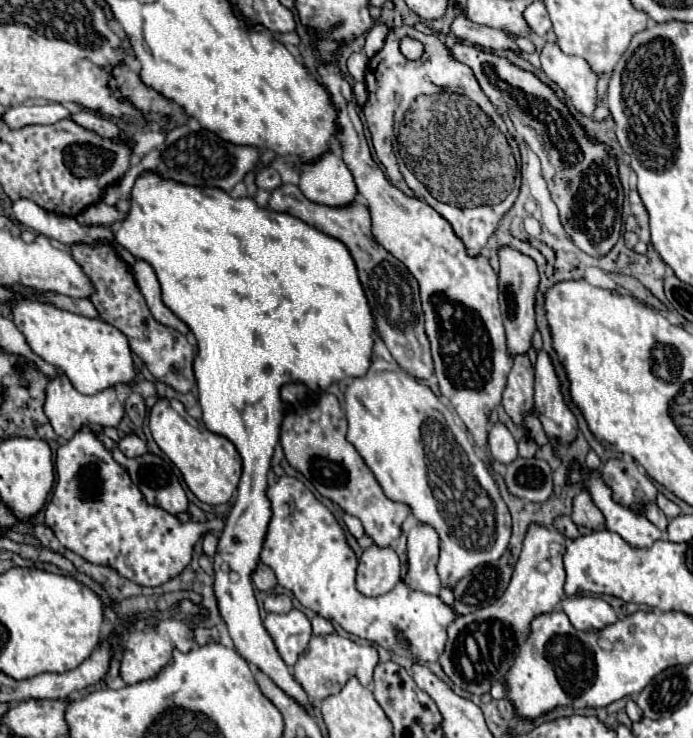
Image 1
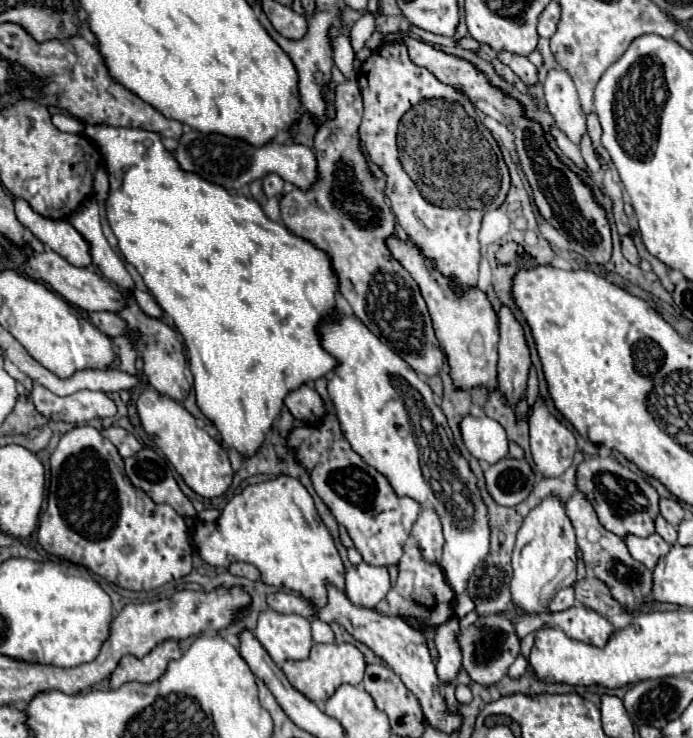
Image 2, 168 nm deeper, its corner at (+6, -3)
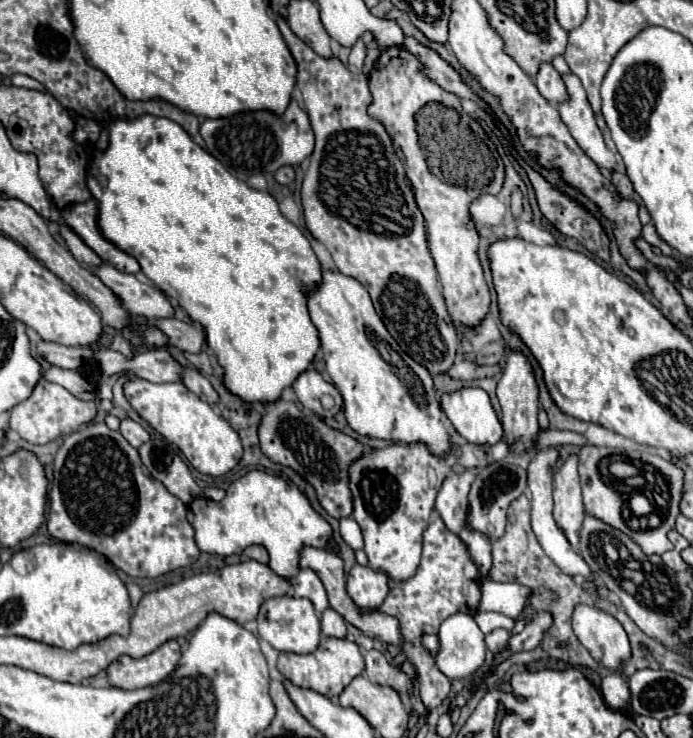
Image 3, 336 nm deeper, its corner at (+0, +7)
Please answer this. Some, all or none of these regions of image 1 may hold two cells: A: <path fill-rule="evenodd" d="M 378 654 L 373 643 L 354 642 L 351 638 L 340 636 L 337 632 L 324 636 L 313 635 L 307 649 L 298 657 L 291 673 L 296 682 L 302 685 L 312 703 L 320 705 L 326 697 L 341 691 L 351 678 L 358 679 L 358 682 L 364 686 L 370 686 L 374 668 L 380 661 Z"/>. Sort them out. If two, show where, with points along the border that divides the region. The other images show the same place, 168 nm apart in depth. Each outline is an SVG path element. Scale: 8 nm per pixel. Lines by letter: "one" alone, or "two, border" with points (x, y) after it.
A: one

